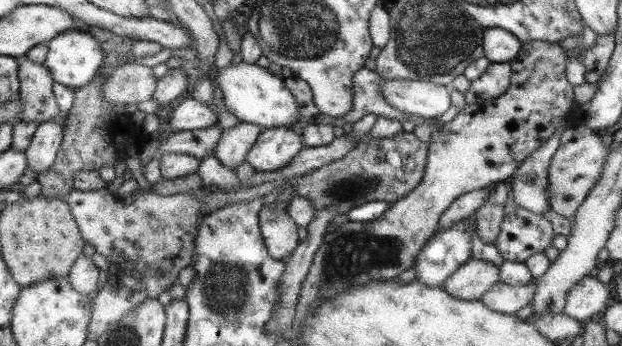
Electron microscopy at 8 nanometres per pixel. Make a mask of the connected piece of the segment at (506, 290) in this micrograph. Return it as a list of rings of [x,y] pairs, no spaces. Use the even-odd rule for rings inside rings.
[[[538,280],[532,281],[530,285],[518,287],[500,282],[484,295],[481,301],[492,310],[514,315],[524,306],[531,304],[531,300],[536,295],[536,284],[538,284]]]

